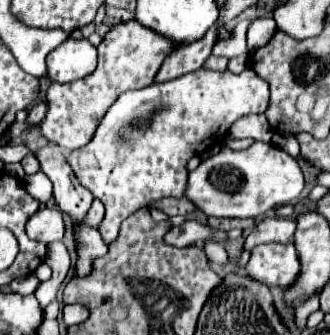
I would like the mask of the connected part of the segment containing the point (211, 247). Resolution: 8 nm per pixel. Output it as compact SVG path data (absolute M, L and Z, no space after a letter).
M206 242L204 244L204 252L206 252L208 260L212 260L212 262L218 262L218 264L226 264L228 262L228 254L226 254L224 246L218 244L218 242Z

